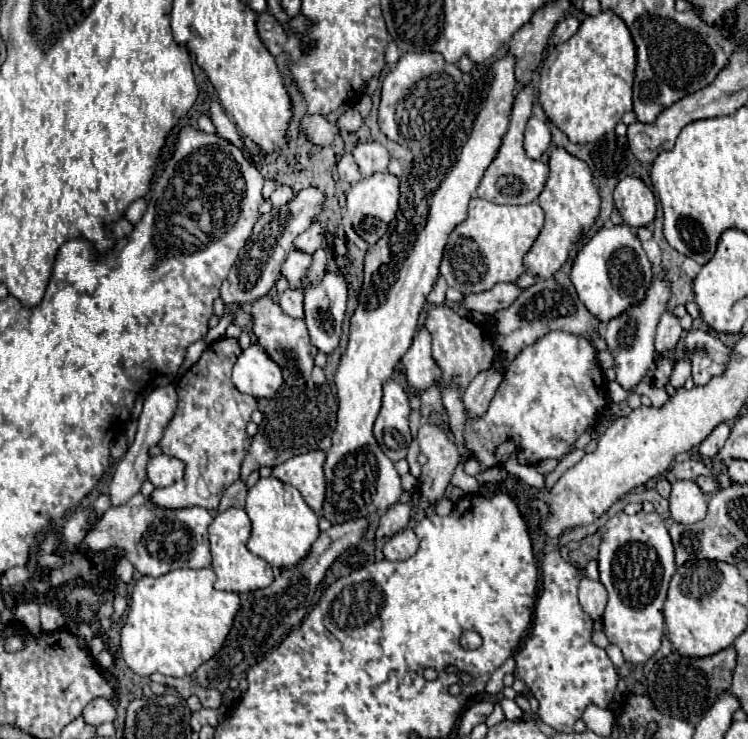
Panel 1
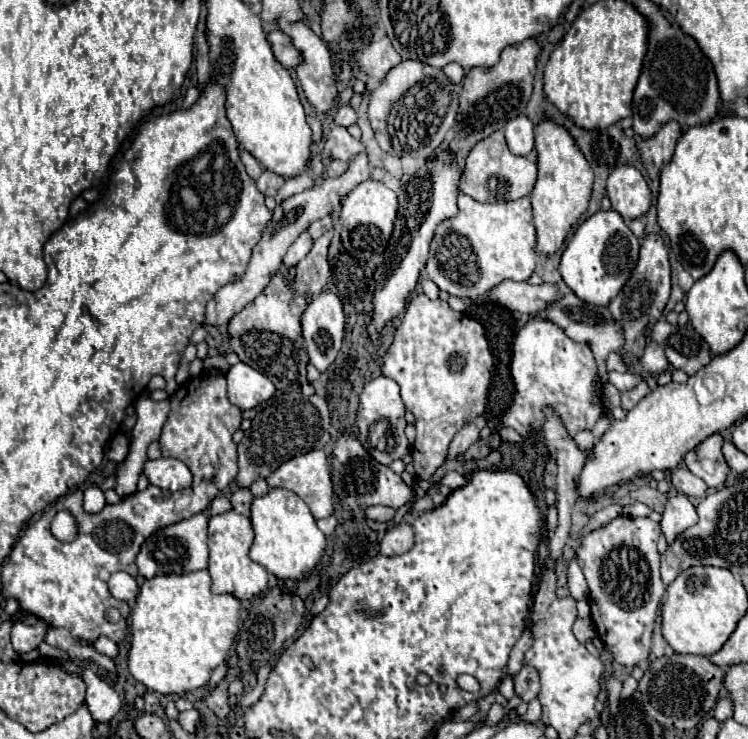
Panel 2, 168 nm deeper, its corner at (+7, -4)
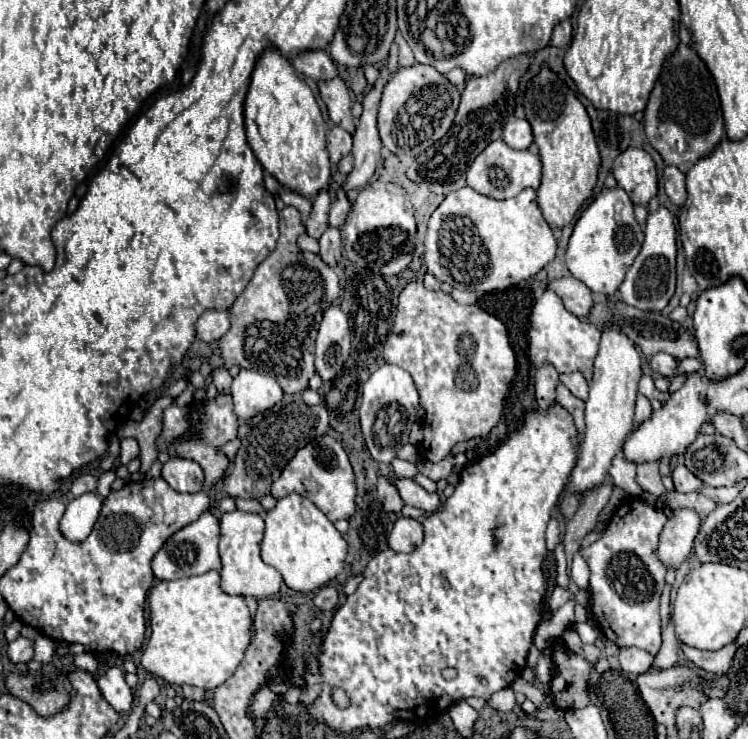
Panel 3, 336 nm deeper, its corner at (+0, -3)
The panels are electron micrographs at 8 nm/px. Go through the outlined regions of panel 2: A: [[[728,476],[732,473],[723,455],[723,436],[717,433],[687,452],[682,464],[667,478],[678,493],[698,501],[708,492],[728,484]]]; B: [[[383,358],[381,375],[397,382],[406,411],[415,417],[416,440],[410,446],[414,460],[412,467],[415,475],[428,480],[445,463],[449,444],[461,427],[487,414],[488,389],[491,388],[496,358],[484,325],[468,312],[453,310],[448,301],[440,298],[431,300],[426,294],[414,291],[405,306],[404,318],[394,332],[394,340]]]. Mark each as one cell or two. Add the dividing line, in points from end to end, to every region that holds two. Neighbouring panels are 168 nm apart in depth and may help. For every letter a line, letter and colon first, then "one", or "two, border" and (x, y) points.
A: two, border (682, 464), (697, 475), (710, 490)
B: one

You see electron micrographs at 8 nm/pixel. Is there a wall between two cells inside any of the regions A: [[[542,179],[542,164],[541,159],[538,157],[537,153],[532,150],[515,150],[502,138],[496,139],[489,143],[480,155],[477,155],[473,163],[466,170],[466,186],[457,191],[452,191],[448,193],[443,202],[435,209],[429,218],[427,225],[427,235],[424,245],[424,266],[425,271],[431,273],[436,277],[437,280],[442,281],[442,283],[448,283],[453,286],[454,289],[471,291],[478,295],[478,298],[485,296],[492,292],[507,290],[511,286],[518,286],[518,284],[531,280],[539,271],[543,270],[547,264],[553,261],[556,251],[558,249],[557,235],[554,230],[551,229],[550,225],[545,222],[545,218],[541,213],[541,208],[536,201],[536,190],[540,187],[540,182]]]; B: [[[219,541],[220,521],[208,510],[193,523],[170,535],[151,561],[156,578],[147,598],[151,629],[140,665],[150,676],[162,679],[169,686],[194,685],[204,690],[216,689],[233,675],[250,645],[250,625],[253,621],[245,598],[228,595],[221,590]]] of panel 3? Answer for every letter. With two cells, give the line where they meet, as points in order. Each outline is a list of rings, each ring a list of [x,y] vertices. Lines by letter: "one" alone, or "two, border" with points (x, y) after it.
A: two, border (466, 186), (468, 185), (478, 192), (498, 200), (511, 198), (527, 187), (535, 190)
B: two, border (219, 572), (211, 569), (192, 576), (158, 579), (156, 581)

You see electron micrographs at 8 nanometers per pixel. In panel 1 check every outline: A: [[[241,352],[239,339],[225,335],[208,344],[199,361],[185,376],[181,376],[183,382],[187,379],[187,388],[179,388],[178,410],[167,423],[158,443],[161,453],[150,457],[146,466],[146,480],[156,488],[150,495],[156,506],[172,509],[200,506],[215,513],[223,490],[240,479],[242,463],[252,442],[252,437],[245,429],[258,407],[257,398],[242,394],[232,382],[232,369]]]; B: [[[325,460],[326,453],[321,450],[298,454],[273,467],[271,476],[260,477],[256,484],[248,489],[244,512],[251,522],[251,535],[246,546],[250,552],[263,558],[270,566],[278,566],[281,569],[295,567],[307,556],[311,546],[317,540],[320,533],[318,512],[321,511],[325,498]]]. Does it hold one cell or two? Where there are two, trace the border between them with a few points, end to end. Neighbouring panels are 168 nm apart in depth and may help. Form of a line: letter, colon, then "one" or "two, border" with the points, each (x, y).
A: two, border (161, 453), (176, 457), (183, 464), (184, 468), (181, 478), (170, 485), (156, 489)
B: two, border (272, 475), (284, 483), (290, 483), (302, 499), (317, 513)

